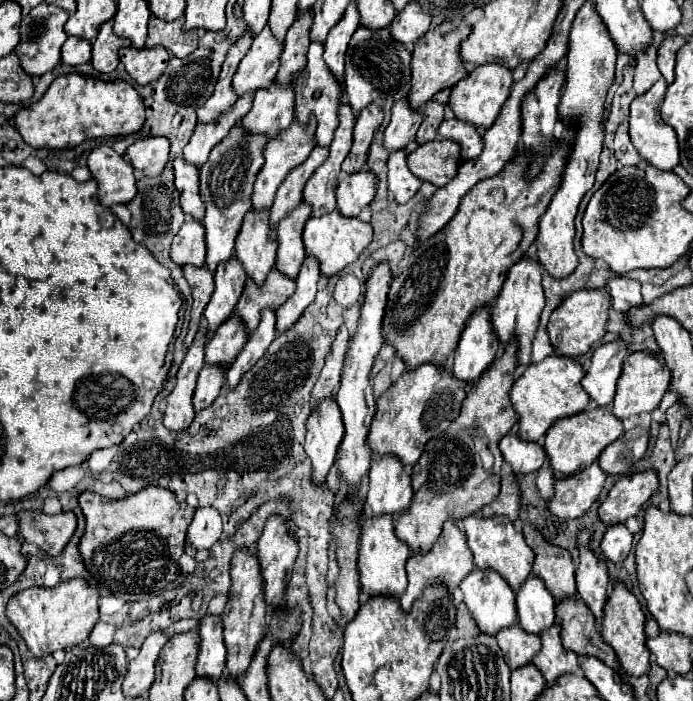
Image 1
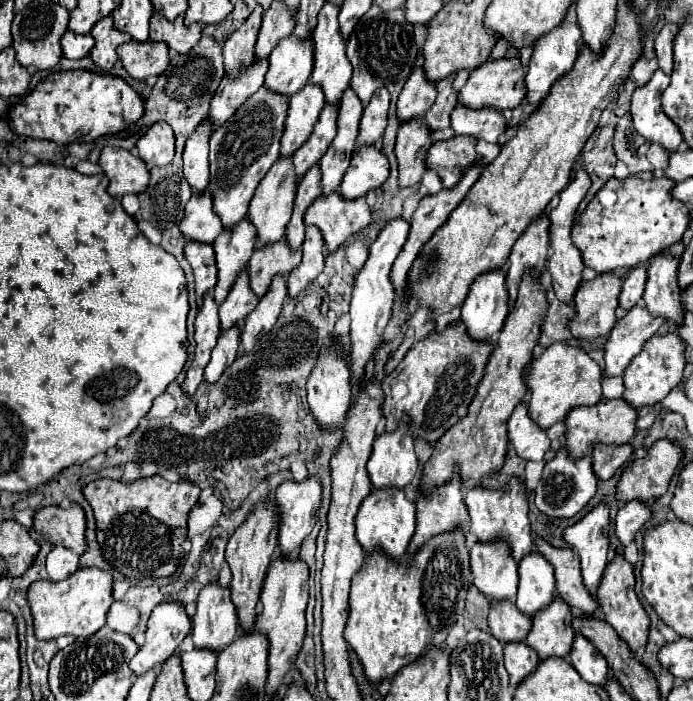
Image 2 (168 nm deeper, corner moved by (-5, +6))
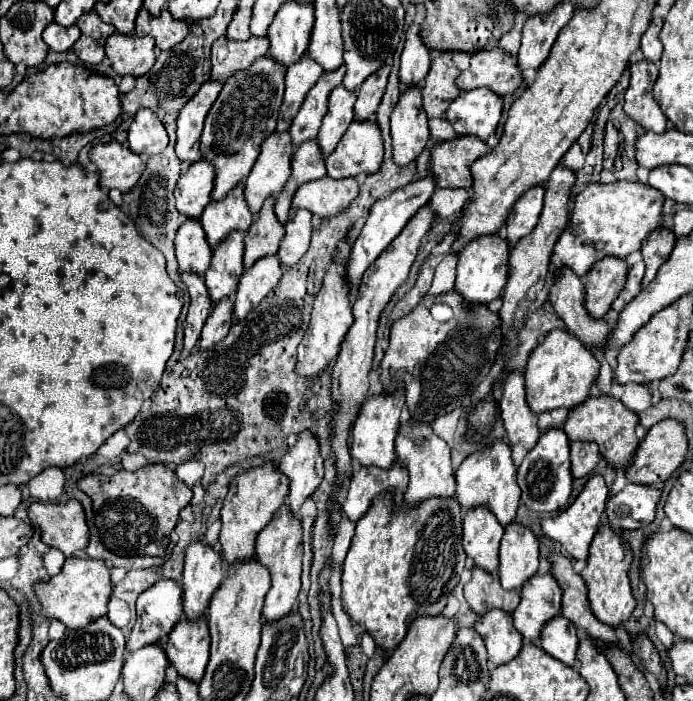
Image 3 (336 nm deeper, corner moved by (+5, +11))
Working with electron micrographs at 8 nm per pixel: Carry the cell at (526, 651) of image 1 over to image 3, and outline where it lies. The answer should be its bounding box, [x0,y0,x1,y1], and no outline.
[465,567,519,615]

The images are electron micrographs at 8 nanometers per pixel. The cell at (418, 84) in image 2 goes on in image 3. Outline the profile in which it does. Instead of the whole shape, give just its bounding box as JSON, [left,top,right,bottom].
[399,23,431,91]

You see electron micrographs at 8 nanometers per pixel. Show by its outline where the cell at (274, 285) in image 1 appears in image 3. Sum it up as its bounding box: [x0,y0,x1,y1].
[245,199,285,269]

